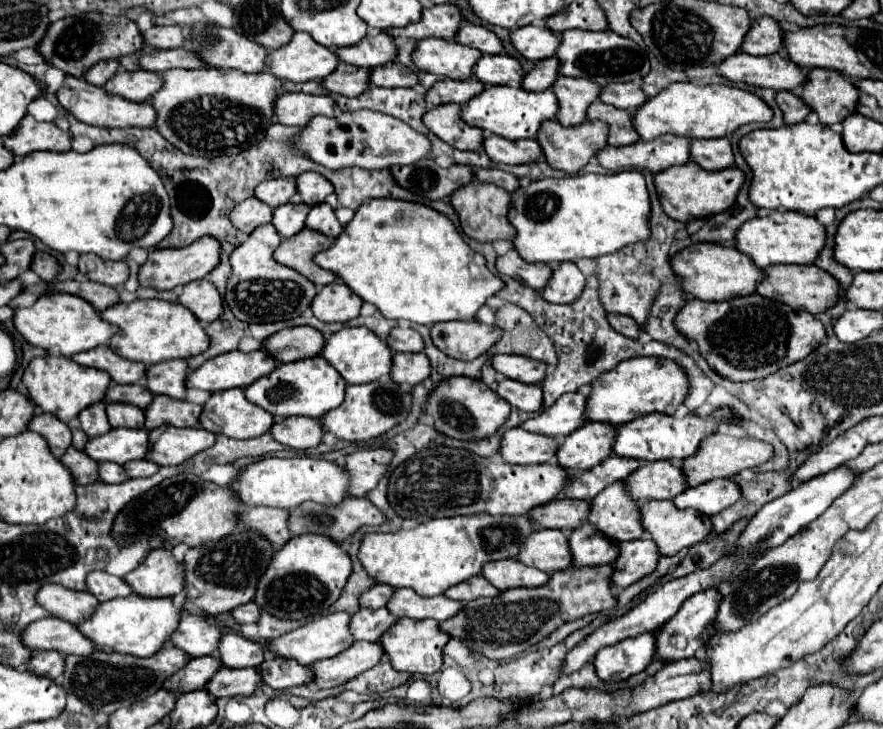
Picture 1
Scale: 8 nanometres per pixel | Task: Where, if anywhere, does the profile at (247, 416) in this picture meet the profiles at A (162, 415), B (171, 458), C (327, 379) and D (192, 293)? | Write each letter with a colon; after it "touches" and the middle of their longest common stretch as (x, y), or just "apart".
A: touches (199, 416)
B: touches (208, 429)
C: touches (257, 404)
D: apart

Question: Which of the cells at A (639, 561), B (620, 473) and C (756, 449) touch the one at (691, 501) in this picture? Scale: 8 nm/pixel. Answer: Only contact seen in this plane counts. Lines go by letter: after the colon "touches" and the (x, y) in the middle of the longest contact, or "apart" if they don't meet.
A: apart
B: apart
C: touches (710, 480)

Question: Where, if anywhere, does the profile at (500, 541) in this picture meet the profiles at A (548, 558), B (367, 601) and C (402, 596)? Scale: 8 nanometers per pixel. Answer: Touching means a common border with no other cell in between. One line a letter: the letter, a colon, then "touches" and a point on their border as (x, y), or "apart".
A: touches (524, 541)
B: touches (387, 584)
C: touches (417, 592)

